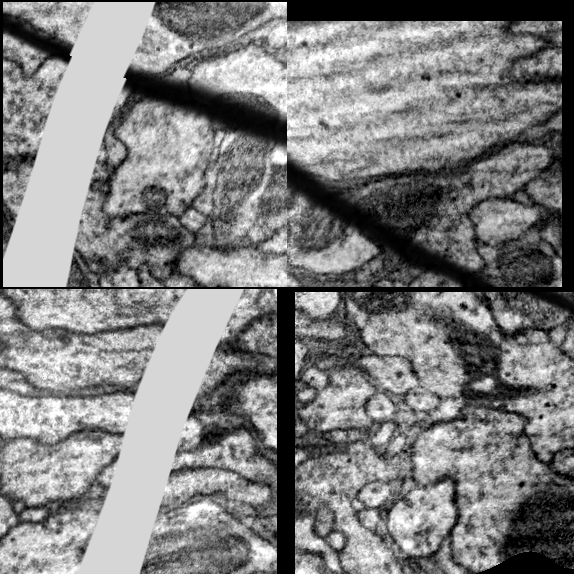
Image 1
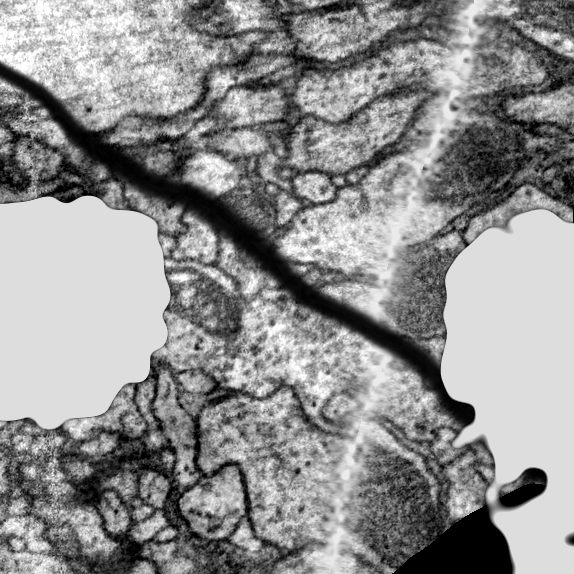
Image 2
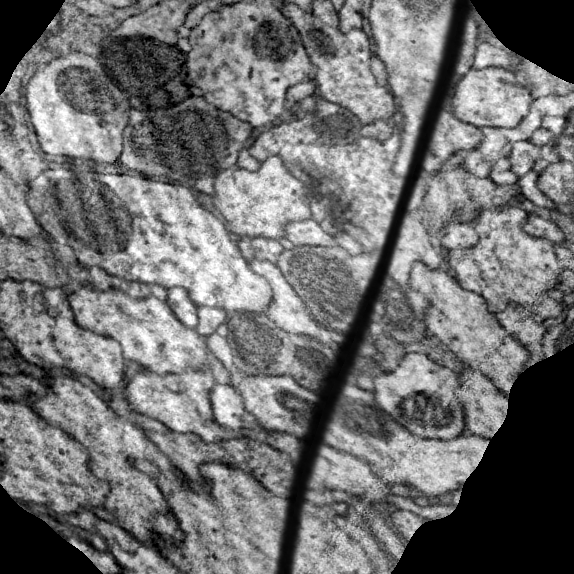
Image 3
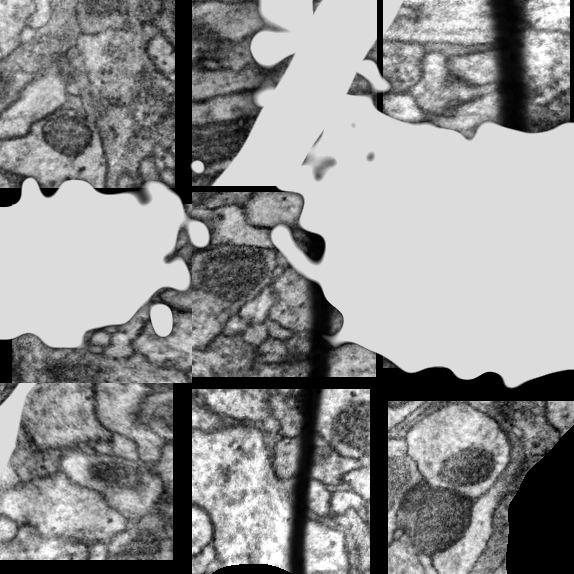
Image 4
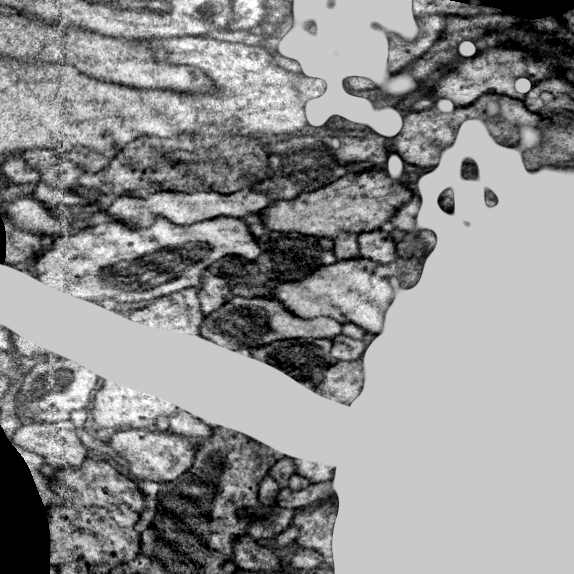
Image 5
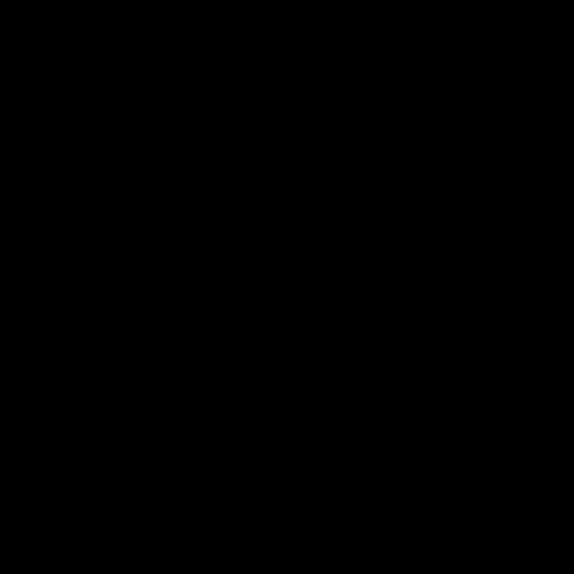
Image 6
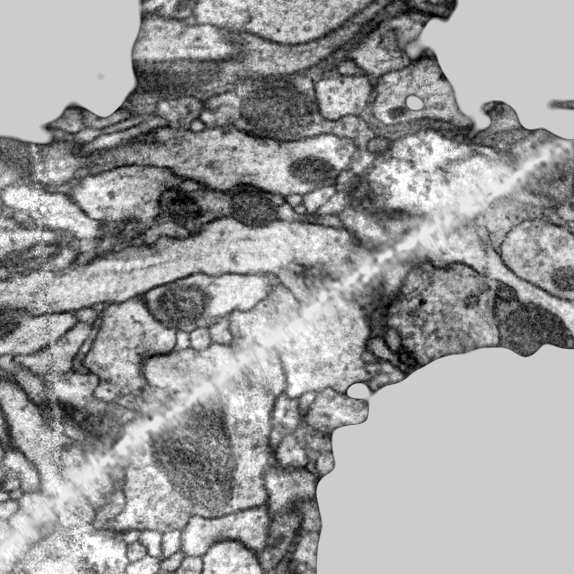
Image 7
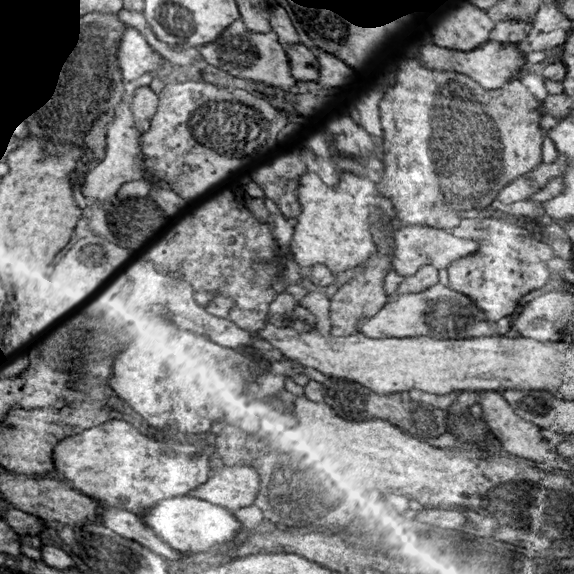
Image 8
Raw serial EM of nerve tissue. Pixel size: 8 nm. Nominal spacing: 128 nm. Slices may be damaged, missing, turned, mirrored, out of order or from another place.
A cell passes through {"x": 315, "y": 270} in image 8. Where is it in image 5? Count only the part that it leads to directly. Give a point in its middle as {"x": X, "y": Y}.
{"x": 345, "y": 349}

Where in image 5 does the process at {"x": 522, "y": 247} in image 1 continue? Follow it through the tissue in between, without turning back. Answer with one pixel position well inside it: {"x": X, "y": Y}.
{"x": 287, "y": 256}

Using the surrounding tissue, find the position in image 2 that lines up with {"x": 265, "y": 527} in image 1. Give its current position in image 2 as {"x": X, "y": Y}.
{"x": 544, "y": 114}

